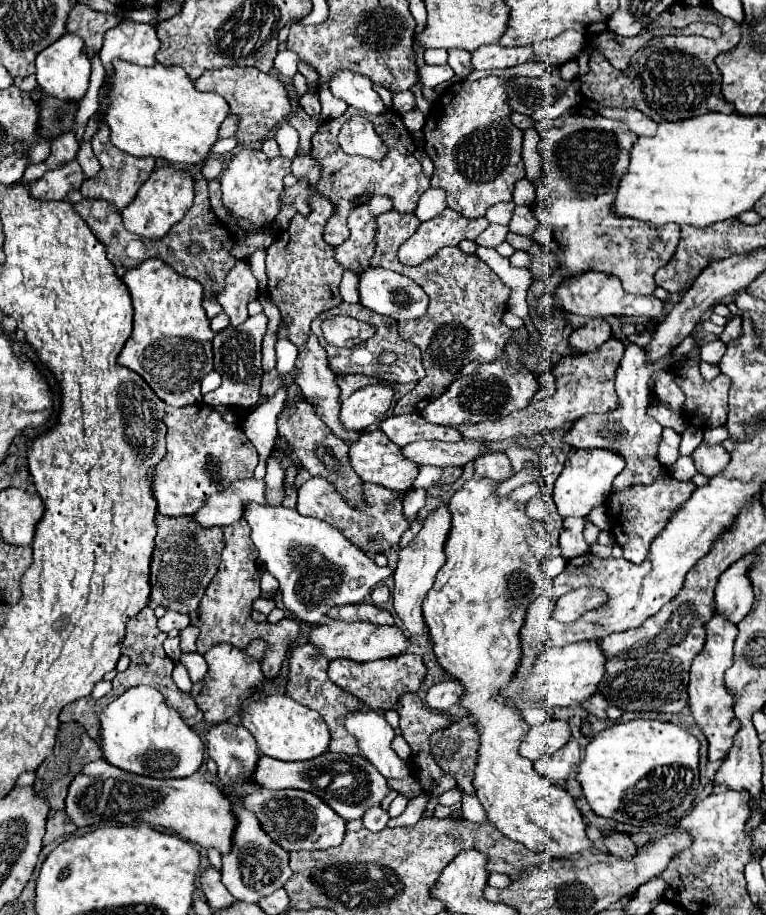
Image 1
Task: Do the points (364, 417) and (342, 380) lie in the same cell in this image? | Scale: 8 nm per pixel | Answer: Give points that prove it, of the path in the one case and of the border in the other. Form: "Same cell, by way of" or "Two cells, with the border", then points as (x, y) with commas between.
Two cells, with the border (341, 402), (358, 389), (364, 388), (366, 385), (377, 384), (378, 381)

